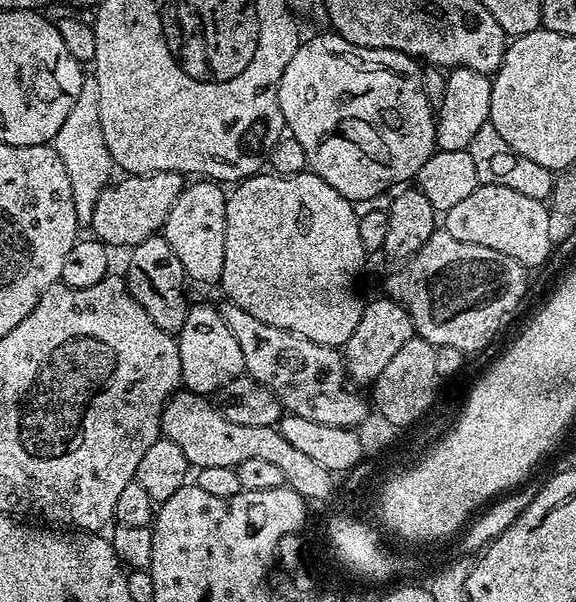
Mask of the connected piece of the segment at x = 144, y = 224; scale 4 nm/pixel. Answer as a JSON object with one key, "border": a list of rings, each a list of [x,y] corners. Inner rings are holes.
{"border":[[[156,172],[122,176],[117,182],[118,179],[100,192],[100,200],[96,200],[89,229],[93,237],[107,247],[133,248],[145,238],[155,237],[165,227],[168,212],[172,212],[172,204],[176,204],[184,189],[184,178],[172,172]]]}

